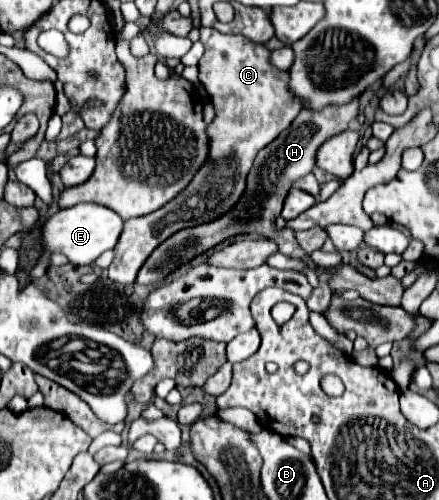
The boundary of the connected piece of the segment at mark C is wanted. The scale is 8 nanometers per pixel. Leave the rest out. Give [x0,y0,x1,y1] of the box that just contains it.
[107,28,303,284]

